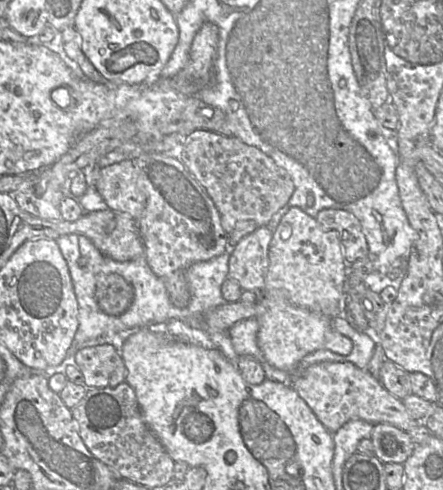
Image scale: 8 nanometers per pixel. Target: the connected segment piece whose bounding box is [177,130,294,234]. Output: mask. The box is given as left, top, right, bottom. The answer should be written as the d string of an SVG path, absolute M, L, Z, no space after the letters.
M195 130L183 138L177 151L178 156L198 183L214 202L221 218L224 231L230 234L239 221L253 221L258 226L266 226L273 214L282 208L294 192L294 184L289 174L265 153L247 145L238 138L209 130Z

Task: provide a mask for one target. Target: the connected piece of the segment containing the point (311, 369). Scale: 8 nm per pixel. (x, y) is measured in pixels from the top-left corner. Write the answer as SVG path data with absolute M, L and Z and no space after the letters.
M350 362L313 364L292 379L292 386L317 420L332 434L350 420L364 420L372 425L390 424L404 432L421 422L416 421L402 400L390 394L367 369L360 369Z

